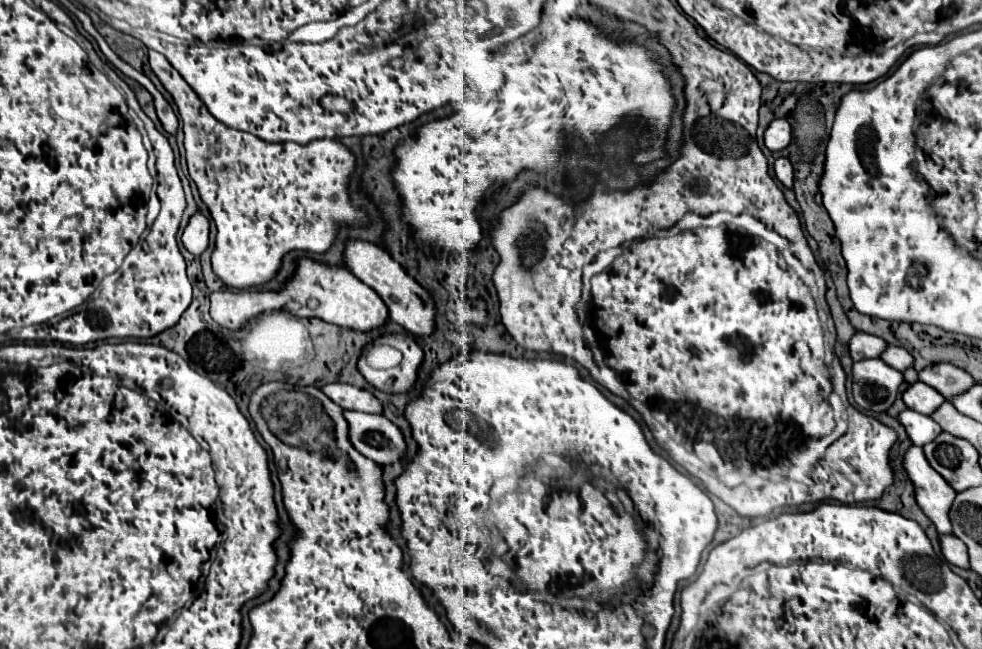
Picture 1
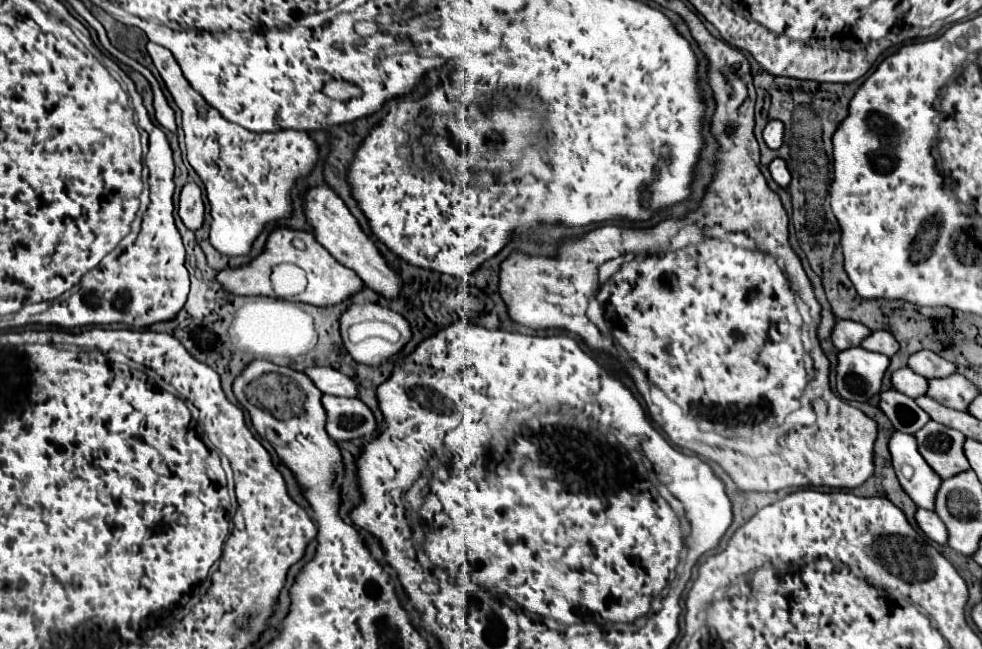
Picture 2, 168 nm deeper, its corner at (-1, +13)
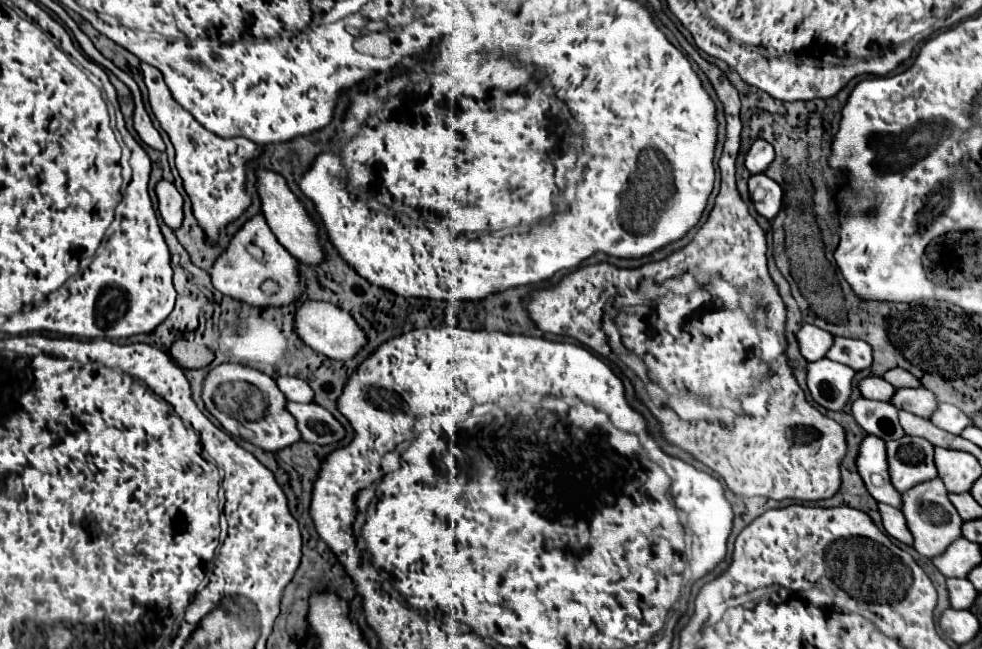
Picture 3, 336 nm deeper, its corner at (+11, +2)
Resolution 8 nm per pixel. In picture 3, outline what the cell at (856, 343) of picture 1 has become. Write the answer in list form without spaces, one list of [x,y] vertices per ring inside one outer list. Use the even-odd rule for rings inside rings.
[[[803,324],[799,328],[797,342],[799,342],[801,356],[807,358],[807,362],[815,362],[815,360],[821,360],[825,356],[825,352],[831,348],[833,336],[821,328],[815,328],[811,324]]]

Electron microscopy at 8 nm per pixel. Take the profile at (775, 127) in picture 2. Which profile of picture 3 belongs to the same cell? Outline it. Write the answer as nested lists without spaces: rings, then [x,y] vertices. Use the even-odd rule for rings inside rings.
[[[755,140],[751,150],[747,152],[745,156],[745,168],[751,172],[751,174],[761,174],[769,168],[769,164],[773,162],[773,146],[765,140]]]

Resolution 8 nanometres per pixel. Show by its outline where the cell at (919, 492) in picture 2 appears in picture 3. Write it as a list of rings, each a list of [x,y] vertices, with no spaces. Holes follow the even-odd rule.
[[[875,436],[863,438],[863,444],[857,454],[857,470],[871,498],[901,508],[901,494],[891,486],[887,476],[887,450],[881,438]]]

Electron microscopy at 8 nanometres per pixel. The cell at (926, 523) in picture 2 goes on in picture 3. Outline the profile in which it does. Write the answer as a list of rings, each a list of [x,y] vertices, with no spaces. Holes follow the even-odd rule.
[[[879,504],[879,514],[881,514],[883,528],[891,538],[895,538],[895,540],[899,540],[903,544],[913,544],[911,532],[909,532],[909,528],[905,524],[905,518],[903,518],[901,510],[897,510],[893,506],[887,506],[887,504]]]

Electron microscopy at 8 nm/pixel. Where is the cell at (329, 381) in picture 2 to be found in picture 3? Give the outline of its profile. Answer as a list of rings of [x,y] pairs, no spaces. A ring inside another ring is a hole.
[[[277,376],[275,382],[287,400],[291,400],[291,402],[313,402],[313,390],[309,388],[309,384],[305,380],[293,378],[293,376]]]

